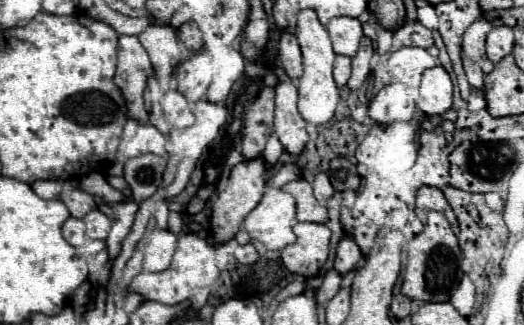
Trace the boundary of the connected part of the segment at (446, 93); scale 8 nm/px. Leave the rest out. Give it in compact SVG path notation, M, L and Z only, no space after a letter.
M438 65L426 69L420 83L418 109L426 115L442 115L452 107L452 81L450 75Z

